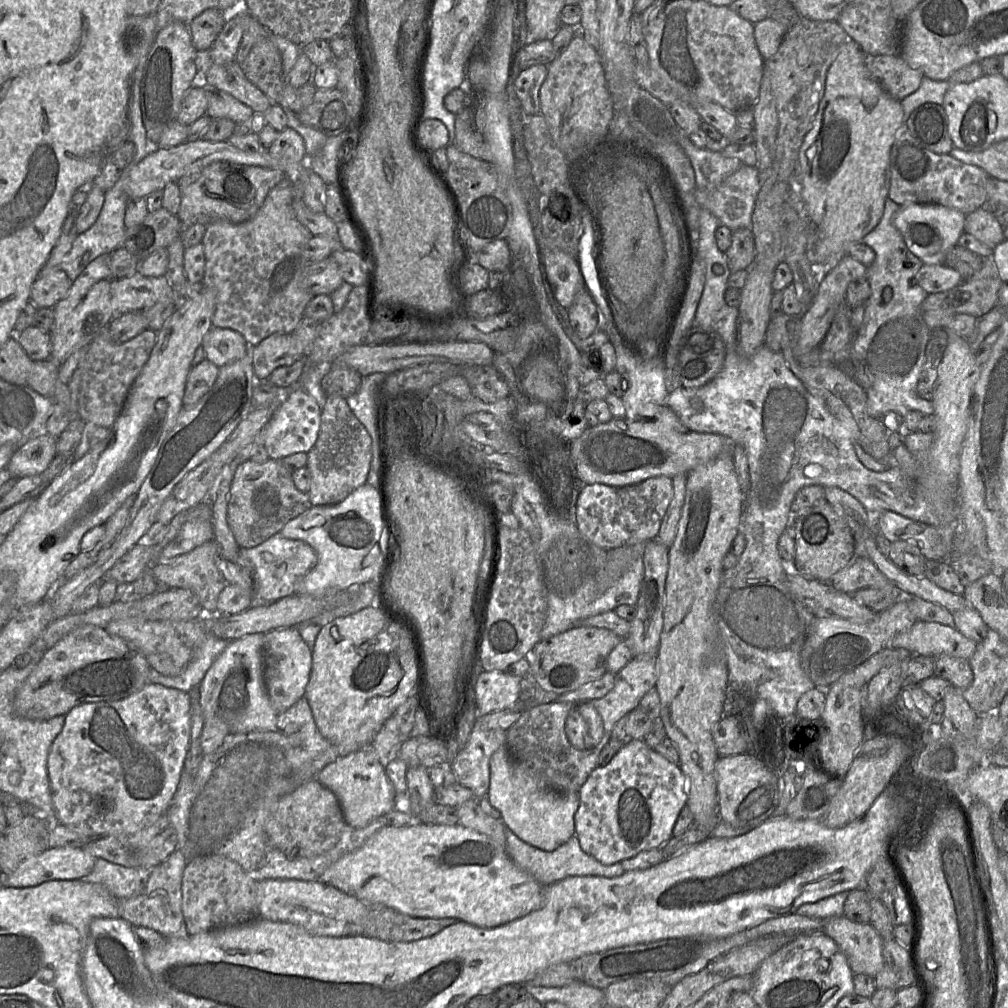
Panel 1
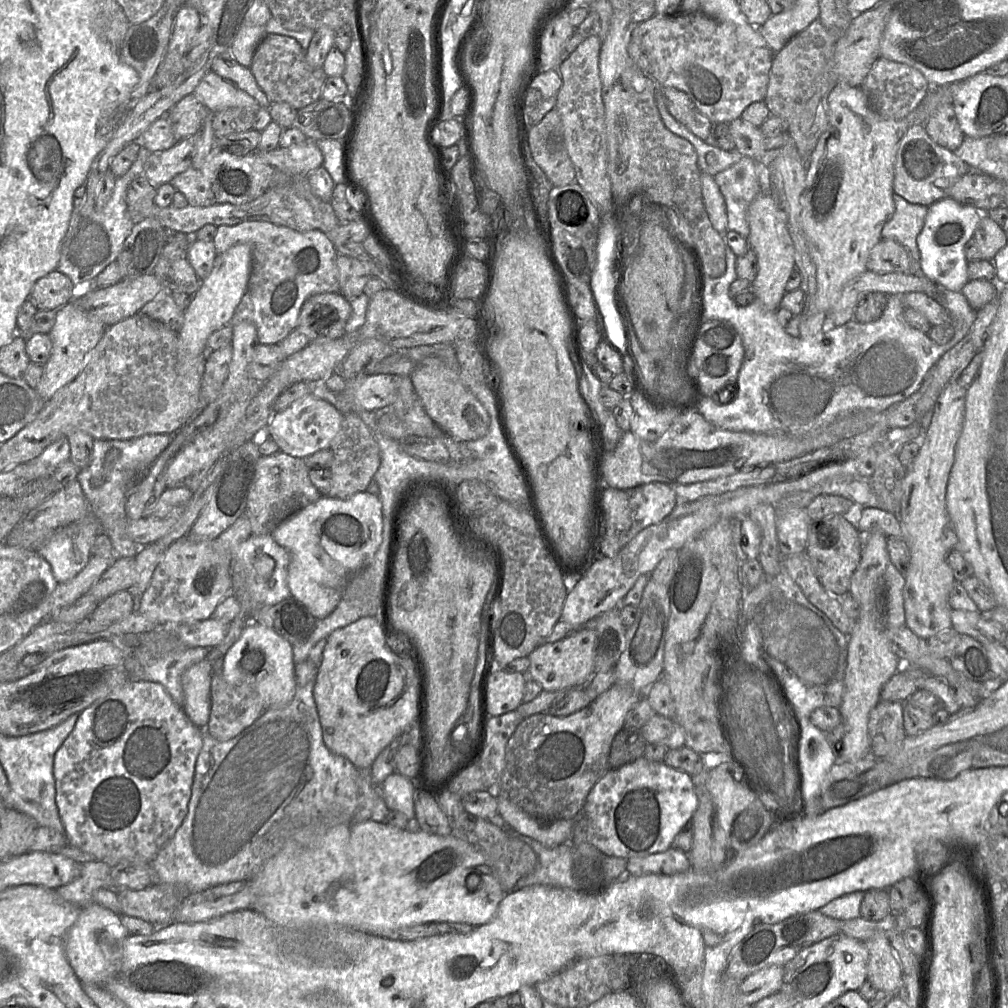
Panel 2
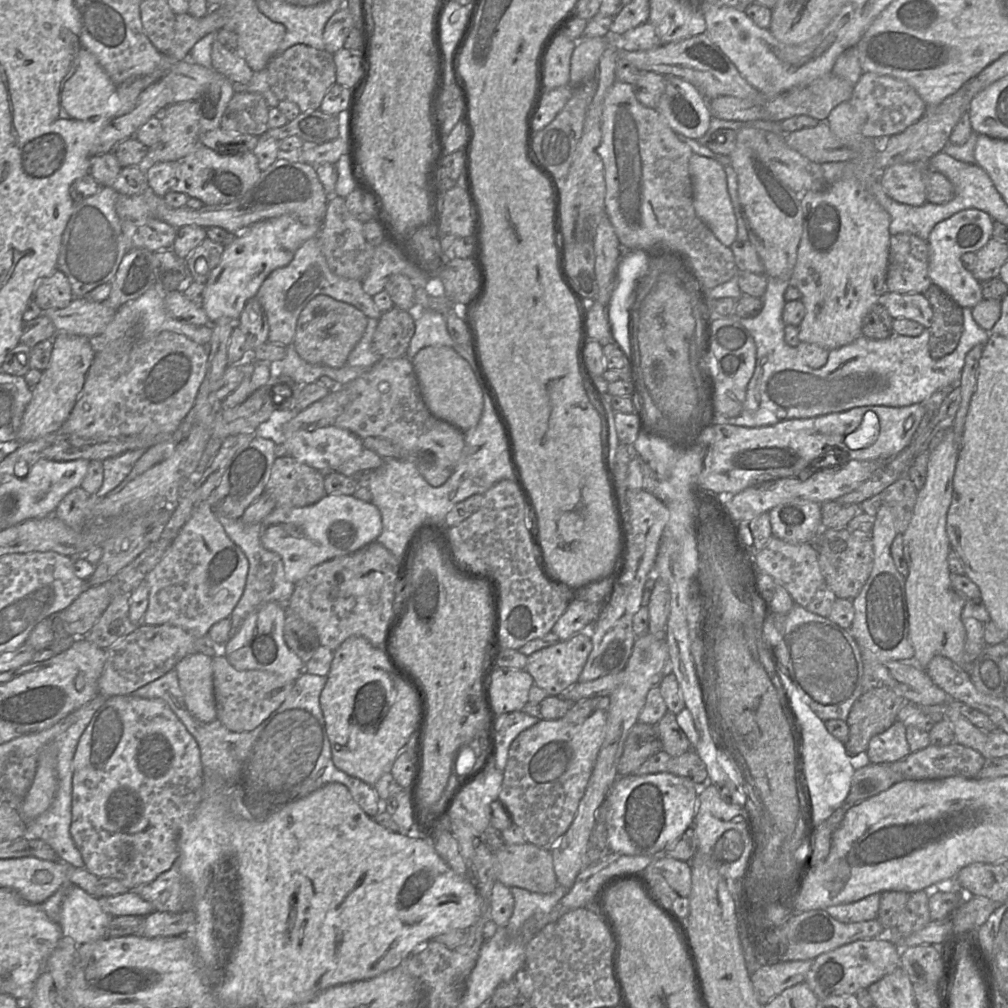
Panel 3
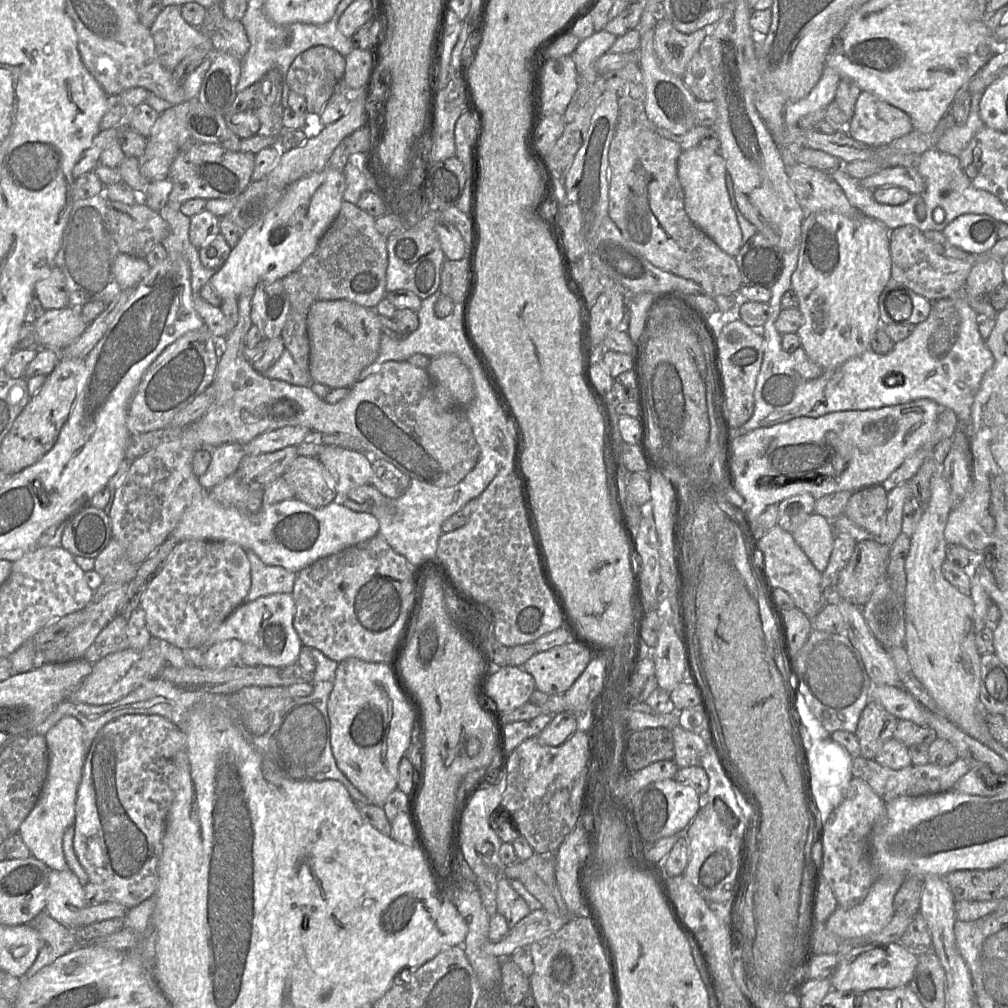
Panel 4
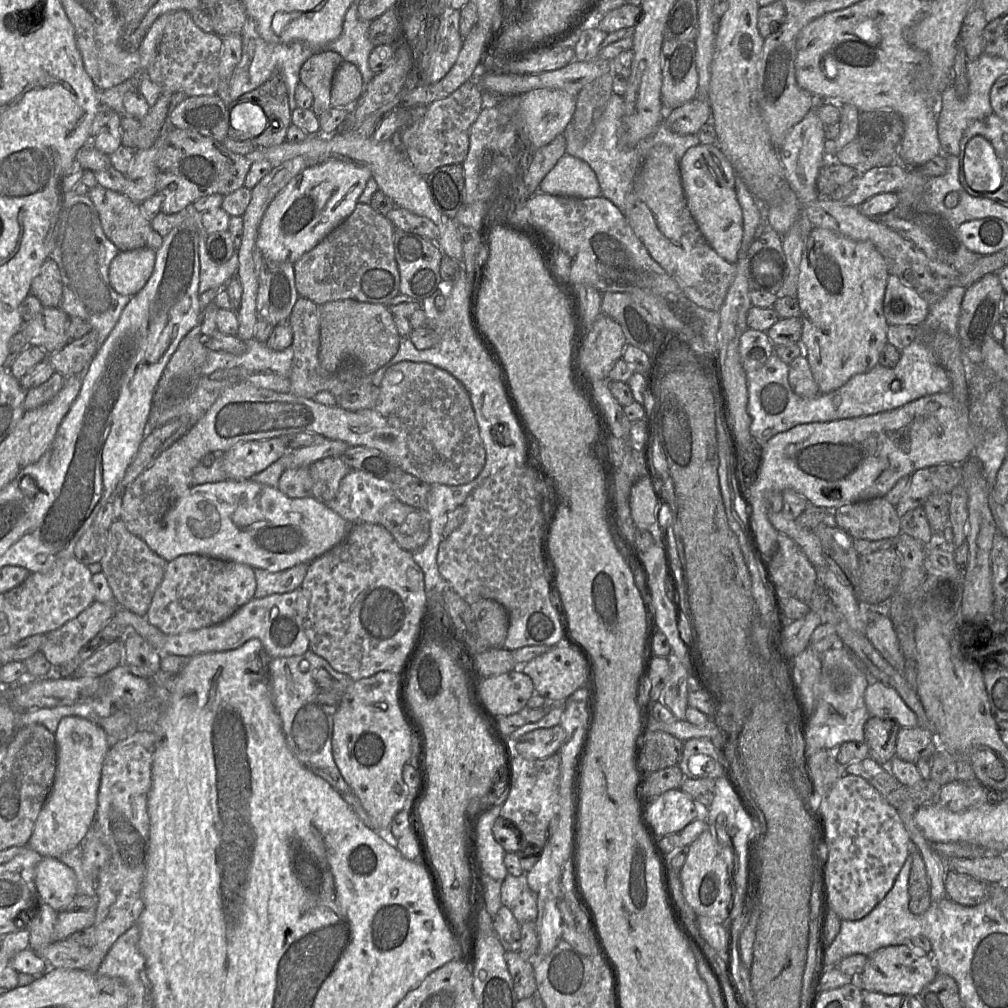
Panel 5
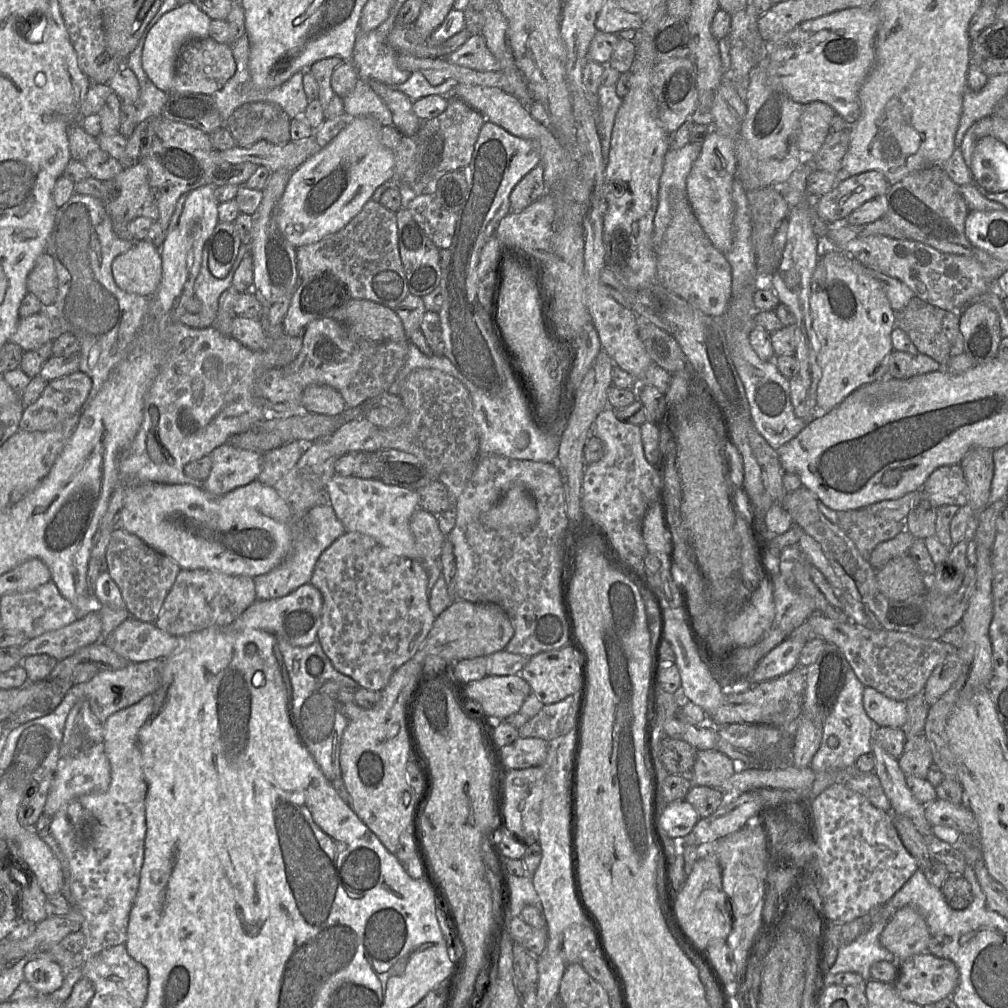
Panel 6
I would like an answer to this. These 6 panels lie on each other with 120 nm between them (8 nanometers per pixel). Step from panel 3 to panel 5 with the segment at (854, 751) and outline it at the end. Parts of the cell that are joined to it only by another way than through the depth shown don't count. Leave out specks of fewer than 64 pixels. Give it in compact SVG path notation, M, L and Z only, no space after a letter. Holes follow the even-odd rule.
M871 716L864 725L864 743L869 748L869 757L880 765L887 765L896 756L899 728L892 720Z

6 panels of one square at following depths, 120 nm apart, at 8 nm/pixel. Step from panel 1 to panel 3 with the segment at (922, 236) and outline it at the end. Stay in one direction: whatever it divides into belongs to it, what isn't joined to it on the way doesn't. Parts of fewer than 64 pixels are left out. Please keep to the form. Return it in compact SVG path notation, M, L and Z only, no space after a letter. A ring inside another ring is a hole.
M965 209L936 224L928 237L928 272L931 281L961 308L972 309L984 299L980 282L971 271L963 267L961 255L966 252L976 253L988 243L993 236L993 222L993 219L982 210Z

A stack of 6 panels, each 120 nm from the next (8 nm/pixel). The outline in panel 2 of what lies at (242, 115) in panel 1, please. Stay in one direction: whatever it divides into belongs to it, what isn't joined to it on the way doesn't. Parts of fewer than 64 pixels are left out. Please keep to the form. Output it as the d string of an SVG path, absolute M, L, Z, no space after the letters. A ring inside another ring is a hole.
M211 70L197 84L193 94L212 114L231 107L246 108L255 113L260 109L252 96Z

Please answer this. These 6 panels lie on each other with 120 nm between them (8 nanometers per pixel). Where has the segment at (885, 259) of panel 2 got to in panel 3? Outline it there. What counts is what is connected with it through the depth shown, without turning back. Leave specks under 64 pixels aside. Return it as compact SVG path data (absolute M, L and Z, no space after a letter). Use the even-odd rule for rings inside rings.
M910 233L890 236L886 291L899 294L923 294L933 283L928 272L928 242Z

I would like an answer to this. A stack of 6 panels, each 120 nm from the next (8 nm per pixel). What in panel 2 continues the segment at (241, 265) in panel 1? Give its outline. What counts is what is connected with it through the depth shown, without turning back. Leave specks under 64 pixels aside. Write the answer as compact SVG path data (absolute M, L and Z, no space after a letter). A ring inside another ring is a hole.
M247 221L233 226L217 226L212 239L218 255L236 244L249 244L252 249L252 270L247 290L238 304L230 326L247 321L257 328L259 344L271 345L284 340L296 327L302 305L312 295L339 293L339 271L336 264L338 252L330 239L320 230L298 231L287 226L265 221Z

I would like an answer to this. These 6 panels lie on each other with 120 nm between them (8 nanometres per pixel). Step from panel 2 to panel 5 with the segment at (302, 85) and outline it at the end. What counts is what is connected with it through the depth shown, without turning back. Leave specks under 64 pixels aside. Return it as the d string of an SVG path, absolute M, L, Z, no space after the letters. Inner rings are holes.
M320 50L312 54L301 66L300 83L312 92L311 109L318 117L332 107L332 79L343 61L342 56L335 51Z

